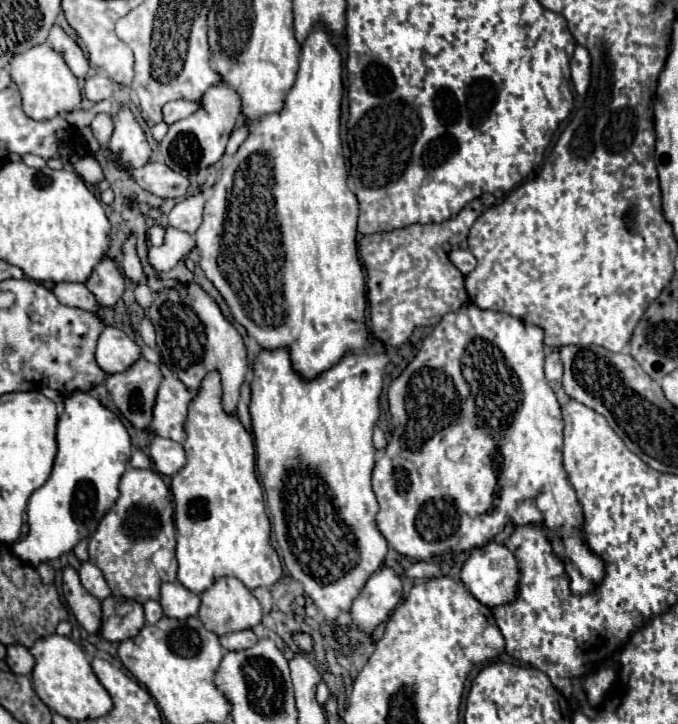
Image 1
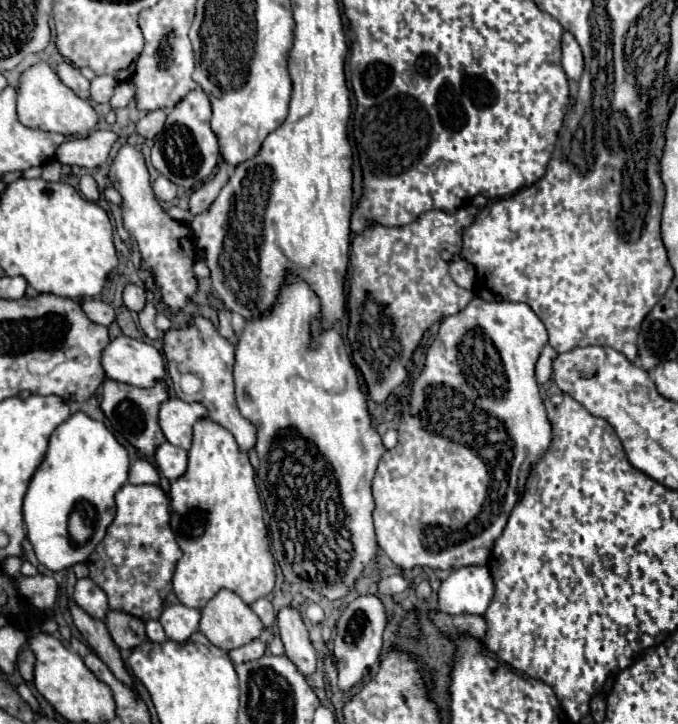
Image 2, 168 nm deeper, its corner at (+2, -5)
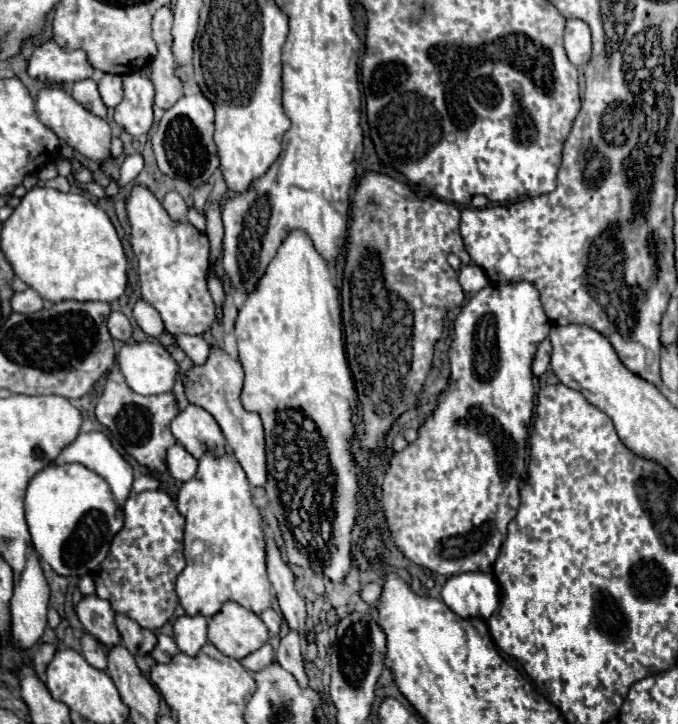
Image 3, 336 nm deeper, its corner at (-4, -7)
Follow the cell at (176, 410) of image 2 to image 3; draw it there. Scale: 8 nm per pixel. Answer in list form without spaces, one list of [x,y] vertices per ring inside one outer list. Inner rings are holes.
[[[190,404],[172,420],[174,438],[194,456],[200,458],[206,450],[216,448],[216,454],[226,452],[224,434],[210,412]]]

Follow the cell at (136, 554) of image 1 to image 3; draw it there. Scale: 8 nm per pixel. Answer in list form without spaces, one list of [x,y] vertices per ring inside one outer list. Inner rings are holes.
[[[164,490],[132,492],[126,500],[124,514],[124,528],[114,536],[106,560],[94,574],[96,596],[108,600],[114,612],[132,618],[142,628],[158,630],[168,622],[178,604],[174,584],[186,566],[182,554],[184,516]]]

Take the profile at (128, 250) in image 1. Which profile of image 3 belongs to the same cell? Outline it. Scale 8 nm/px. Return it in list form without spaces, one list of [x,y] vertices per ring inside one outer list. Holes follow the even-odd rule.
[[[138,300],[134,304],[134,318],[138,322],[138,326],[152,338],[158,338],[164,332],[164,324],[162,318],[158,316],[156,308],[152,304],[146,304],[146,300]]]

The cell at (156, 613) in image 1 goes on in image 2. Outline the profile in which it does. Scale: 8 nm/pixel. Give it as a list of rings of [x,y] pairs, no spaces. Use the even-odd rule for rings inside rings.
[[[148,620],[148,622],[146,622],[146,634],[148,634],[148,640],[154,642],[154,644],[162,644],[162,642],[166,640],[164,628],[160,626],[158,620]]]

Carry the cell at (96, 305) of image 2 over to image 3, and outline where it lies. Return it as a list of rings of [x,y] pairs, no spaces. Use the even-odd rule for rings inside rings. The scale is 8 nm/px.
[[[110,312],[108,320],[106,320],[106,326],[108,326],[112,338],[116,338],[116,340],[128,342],[132,338],[132,326],[122,312]]]

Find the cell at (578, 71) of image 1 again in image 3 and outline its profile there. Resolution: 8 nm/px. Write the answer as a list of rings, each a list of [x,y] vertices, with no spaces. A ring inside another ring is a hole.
[[[568,20],[564,32],[564,50],[568,60],[576,66],[584,66],[590,60],[590,28],[582,20]]]

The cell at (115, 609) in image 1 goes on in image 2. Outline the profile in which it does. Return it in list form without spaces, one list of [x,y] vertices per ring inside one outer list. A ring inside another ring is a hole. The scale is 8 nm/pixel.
[[[110,610],[106,614],[106,620],[104,622],[106,622],[106,628],[108,628],[112,640],[122,650],[132,650],[132,648],[140,646],[146,640],[144,622],[132,618],[130,614]]]

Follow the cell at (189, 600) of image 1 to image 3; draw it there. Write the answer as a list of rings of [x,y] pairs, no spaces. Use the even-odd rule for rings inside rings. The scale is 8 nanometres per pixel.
[[[196,614],[196,616],[180,616],[174,622],[174,640],[178,644],[178,650],[196,656],[198,650],[208,642],[206,640],[206,618]]]

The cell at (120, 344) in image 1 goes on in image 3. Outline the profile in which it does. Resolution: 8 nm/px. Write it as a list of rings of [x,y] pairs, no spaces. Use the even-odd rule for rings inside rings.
[[[128,342],[118,354],[118,368],[126,384],[142,394],[170,392],[178,364],[160,342]]]

